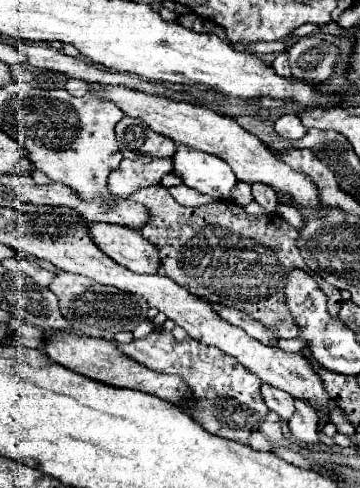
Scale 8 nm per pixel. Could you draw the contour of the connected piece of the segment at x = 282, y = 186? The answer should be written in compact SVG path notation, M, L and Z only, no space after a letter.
M86 82L86 84L88 84L90 94L96 94L98 98L114 102L124 112L124 116L144 120L154 132L158 132L158 134L182 144L182 146L192 146L196 150L220 156L222 160L226 160L232 166L238 180L250 182L250 184L262 182L262 184L272 186L278 192L288 192L304 208L318 206L318 194L316 194L314 182L306 174L300 174L300 172L292 170L290 166L286 166L284 162L280 162L268 150L268 146L264 146L264 142L260 142L260 138L242 130L242 126L238 126L234 118L216 114L204 106L196 106L190 102L178 102L178 100L172 100L166 96L148 94L142 90L132 90L124 84L120 84L120 86L100 84L100 82Z

